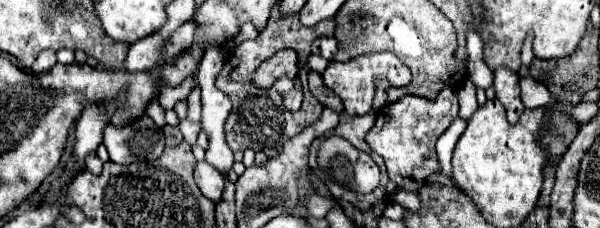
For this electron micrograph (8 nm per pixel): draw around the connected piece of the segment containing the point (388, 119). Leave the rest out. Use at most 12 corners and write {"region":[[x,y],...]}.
{"region":[[402,97],[364,137],[388,175],[416,183],[440,169],[438,137],[458,97]]}

